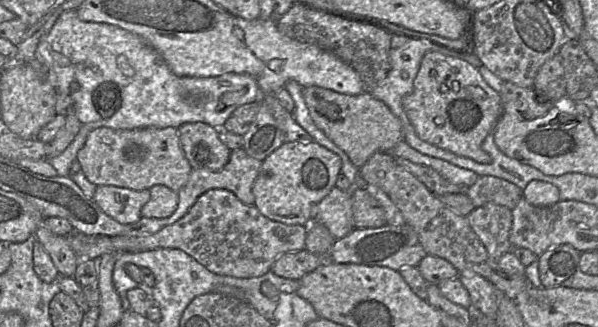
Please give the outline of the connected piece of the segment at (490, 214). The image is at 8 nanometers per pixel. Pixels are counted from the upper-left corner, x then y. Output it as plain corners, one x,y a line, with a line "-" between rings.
487,203
475,208
466,218
492,259
498,262
504,253
512,250
509,241
512,210

